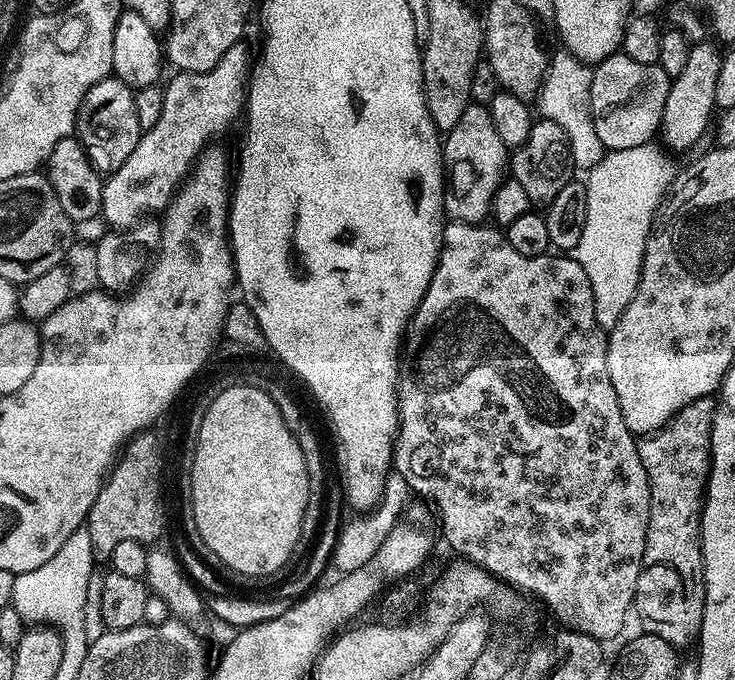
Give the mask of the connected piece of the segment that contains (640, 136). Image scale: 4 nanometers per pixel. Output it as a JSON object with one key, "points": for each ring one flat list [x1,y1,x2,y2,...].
{"points":[[617,50,613,56,608,56,592,68,590,82,590,106,594,117,594,130,598,130,598,138,602,138,602,146,608,152,630,150,634,146,651,144,657,139,662,110,666,110,666,94,670,94,673,77,666,74,659,64,634,62,623,50]]}

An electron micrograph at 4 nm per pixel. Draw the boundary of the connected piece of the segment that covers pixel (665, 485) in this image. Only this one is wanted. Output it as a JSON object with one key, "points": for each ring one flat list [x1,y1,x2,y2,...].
{"points":[[715,395,698,398,694,402,682,406,682,410,678,410,678,414,671,416,657,432,643,437,638,443,638,454,642,458,642,466,646,466,648,485,650,486,650,522,646,530,644,565,640,571,638,586,636,587,634,612,635,615,638,614,641,616,640,624,644,632,649,632,666,642,670,642,670,646,677,650,683,650,687,644,695,645,700,635,700,627,702,626,702,614,704,613,704,555,700,549,700,516,704,513,704,493,708,491,708,475,712,469,712,423,714,422,714,414,717,407,718,400]]}

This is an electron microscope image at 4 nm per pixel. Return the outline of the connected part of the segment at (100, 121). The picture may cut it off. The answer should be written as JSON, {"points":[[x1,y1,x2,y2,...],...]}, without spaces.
{"points":[[107,76,102,82,90,86,82,98,80,110,76,113,75,135,86,150,90,162,101,174,110,174,130,158,134,146,140,141,138,114,134,110,133,89,126,87,115,76]]}

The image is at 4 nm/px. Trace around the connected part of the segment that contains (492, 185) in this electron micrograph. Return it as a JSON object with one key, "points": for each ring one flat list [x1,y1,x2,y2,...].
{"points":[[471,103,466,110,462,110,462,118,458,118,458,123,443,137,442,147,446,177,444,211,447,219,461,224,484,224,489,219,494,194,510,168,510,150,504,145,502,138,498,138,498,130,494,130,494,118,489,114,487,107]]}

